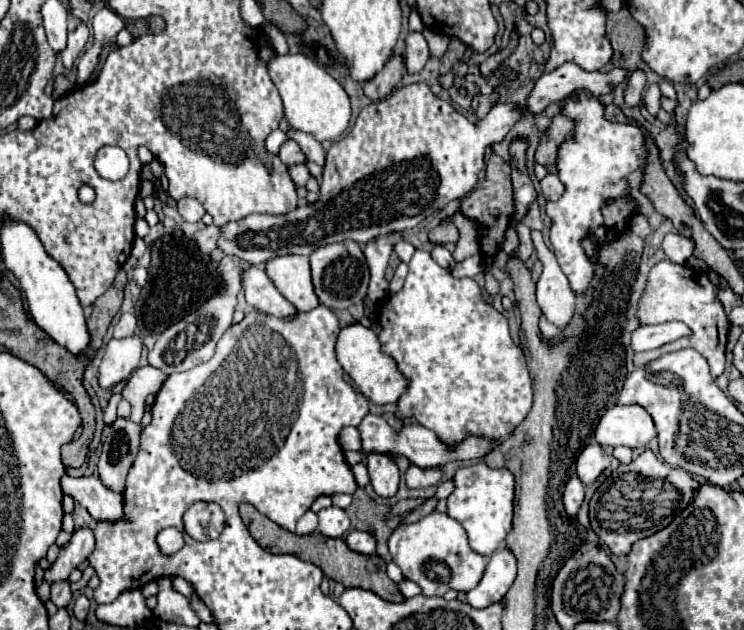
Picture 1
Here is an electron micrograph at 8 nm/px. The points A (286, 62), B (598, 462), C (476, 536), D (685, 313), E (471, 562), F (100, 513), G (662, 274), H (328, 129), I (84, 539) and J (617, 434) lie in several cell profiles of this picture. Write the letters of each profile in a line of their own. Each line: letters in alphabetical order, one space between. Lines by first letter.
A H
B
C
D G
E
F
I
J

